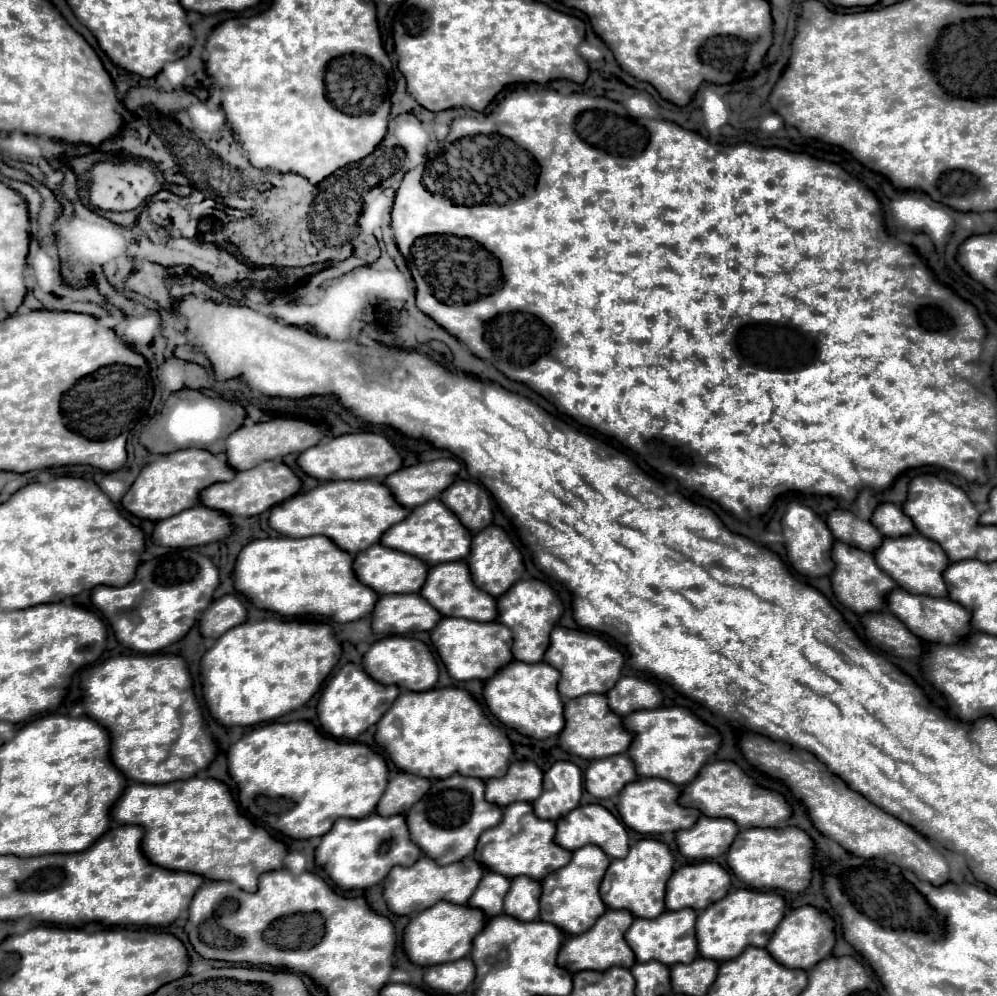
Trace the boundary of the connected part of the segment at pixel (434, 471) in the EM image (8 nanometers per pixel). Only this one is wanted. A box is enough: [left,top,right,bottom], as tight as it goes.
[383,458,459,508]

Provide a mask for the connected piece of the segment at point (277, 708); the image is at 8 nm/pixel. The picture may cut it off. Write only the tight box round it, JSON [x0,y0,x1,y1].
[201,618,341,726]

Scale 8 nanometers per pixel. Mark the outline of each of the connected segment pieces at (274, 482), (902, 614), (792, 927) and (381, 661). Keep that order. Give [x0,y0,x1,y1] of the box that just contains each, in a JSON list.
[[199,460,301,518],[885,586,971,644],[765,906,835,970],[363,636,439,692]]

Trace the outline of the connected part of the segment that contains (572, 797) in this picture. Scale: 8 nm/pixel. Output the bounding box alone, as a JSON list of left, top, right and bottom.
[531,762,583,820]

